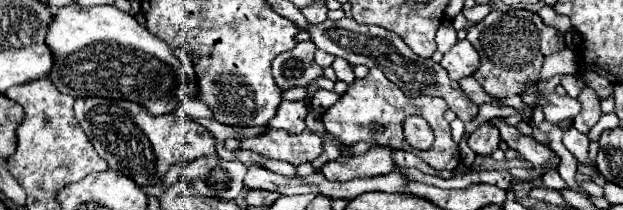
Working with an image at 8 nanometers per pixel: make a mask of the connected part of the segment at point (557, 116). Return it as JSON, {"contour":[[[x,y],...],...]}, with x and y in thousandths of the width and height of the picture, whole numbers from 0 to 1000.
{"contour":[[[896,448],[864,457],[864,495],[873,514],[873,552],[886,590],[899,590],[909,562],[925,562],[934,524],[934,495],[928,467],[896,457]]]}

